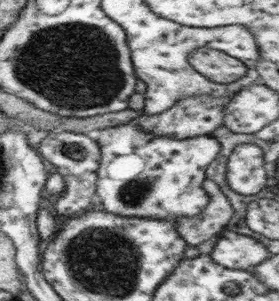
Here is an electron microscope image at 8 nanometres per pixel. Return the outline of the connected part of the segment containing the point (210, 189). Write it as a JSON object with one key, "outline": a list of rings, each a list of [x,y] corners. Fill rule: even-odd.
{"outline":[[[206,178],[203,188],[210,196],[207,206],[198,215],[183,217],[176,223],[178,233],[192,246],[221,233],[231,217],[235,216],[230,200],[214,180]]]}

